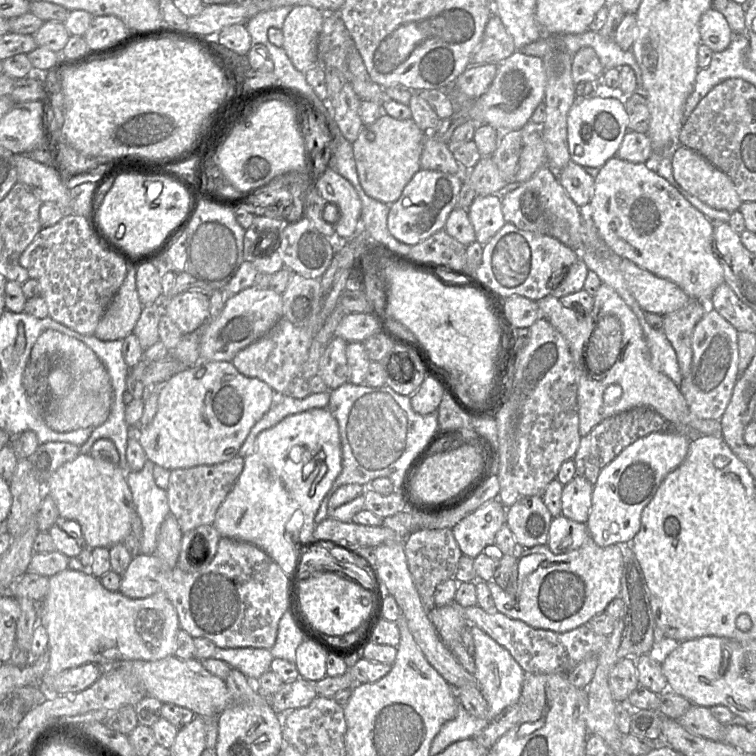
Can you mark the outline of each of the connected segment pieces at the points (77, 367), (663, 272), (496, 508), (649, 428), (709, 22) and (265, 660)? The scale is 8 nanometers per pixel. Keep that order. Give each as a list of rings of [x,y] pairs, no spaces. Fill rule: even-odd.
[[[47,329],[35,342],[30,362],[53,356],[61,359],[49,377],[52,389],[59,396],[59,403],[45,410],[44,420],[47,426],[56,432],[69,432],[102,425],[107,420],[114,401],[112,380],[105,365],[82,341],[57,330]]]
[[[617,156],[610,158],[600,168],[597,176],[594,177],[594,192],[587,211],[592,217],[600,237],[616,255],[632,261],[640,268],[645,269],[660,278],[674,282],[691,298],[691,300],[707,302],[709,306],[709,299],[713,292],[719,285],[724,283],[723,268],[713,250],[713,224],[711,220],[688,202],[667,180],[659,176],[653,169],[648,168],[645,163],[628,162],[618,158]]]
[[[499,499],[489,500],[452,528],[463,555],[474,559],[495,543],[496,533],[506,523],[506,509]]]
[[[636,407],[606,418],[595,426],[588,435],[581,437],[580,445],[573,458],[576,475],[585,477],[595,485],[600,471],[626,447],[650,433],[668,430],[668,425],[666,420],[650,407]]]
[[[710,8],[702,14],[699,31],[701,44],[705,44],[713,52],[724,51],[733,39],[733,32],[726,18],[714,8]]]
[[[216,646],[212,658],[223,660],[252,681],[269,671],[273,660],[269,649],[252,647],[222,649]]]

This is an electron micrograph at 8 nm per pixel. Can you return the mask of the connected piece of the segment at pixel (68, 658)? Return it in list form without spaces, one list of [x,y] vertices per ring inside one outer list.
[[[65,569],[49,577],[48,591],[39,606],[39,623],[45,627],[48,634],[50,661],[46,670],[46,677],[54,677],[65,669],[75,668],[86,663],[96,663],[100,666],[107,666],[126,660],[156,661],[168,656],[174,656],[176,651],[176,635],[180,630],[177,611],[163,592],[158,592],[145,598],[132,599],[124,596],[119,591],[109,591],[105,589],[100,579],[92,575],[89,570],[74,571],[71,569]]]

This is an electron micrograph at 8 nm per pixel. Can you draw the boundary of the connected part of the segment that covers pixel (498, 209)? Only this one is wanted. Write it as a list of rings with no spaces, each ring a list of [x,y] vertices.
[[[496,194],[476,196],[468,208],[476,240],[486,244],[505,224],[502,212],[502,198]]]

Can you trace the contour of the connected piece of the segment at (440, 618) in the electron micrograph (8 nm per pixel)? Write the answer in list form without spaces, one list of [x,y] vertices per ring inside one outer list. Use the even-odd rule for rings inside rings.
[[[454,602],[443,606],[435,606],[428,617],[444,644],[455,644],[462,641],[461,633],[467,622],[462,614],[462,608]]]

